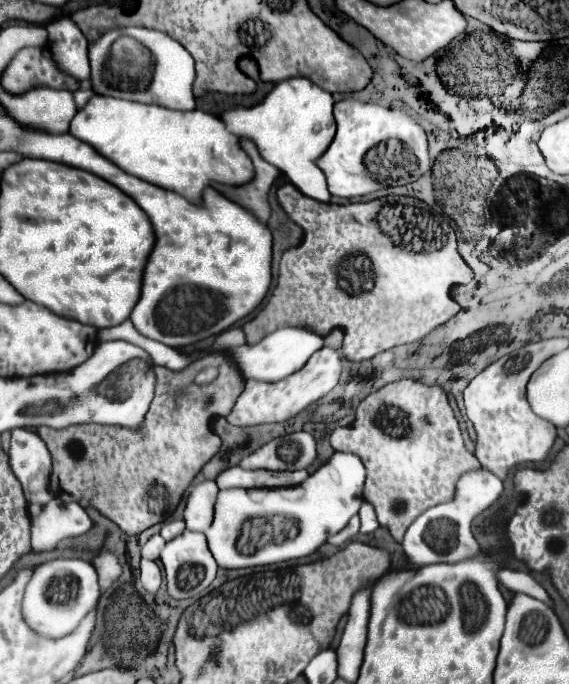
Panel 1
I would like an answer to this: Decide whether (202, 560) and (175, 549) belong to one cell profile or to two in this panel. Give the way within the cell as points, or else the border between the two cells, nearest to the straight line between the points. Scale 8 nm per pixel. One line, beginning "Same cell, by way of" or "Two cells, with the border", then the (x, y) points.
Same cell, by way of (189, 558)

